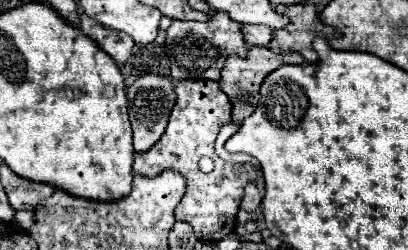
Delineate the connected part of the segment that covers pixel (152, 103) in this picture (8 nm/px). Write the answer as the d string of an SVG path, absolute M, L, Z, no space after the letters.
M160 74L140 76L128 88L128 110L130 110L132 130L134 130L134 150L136 152L146 152L160 140L160 136L166 130L168 116L170 116L170 110L172 110L174 102L176 102L174 82L166 76L160 76Z

